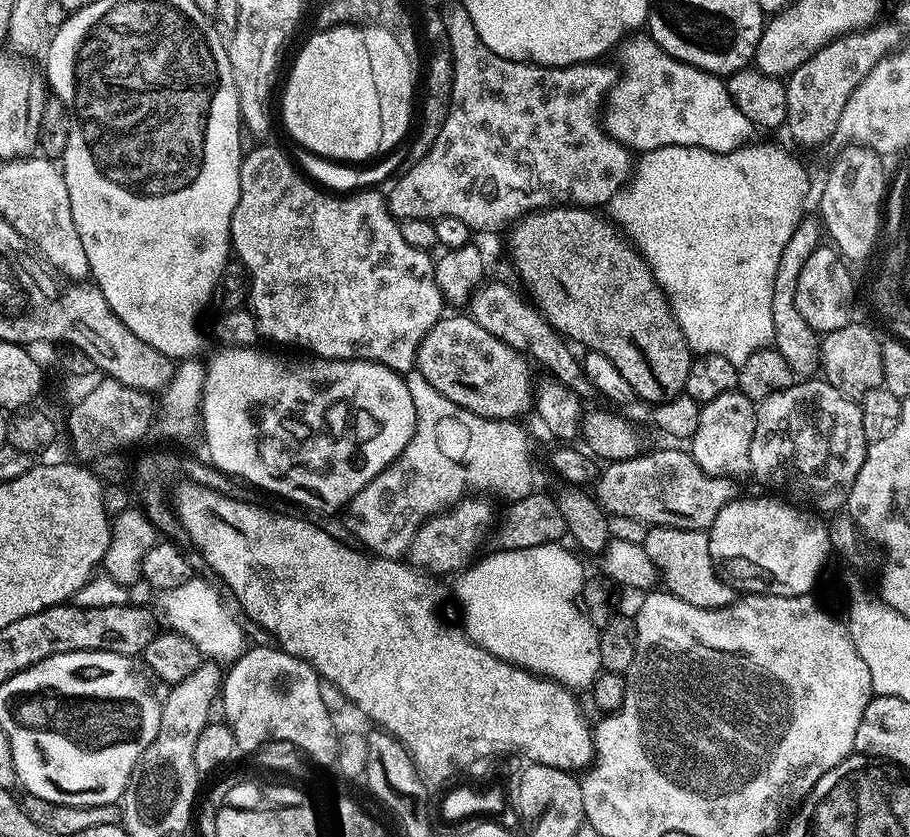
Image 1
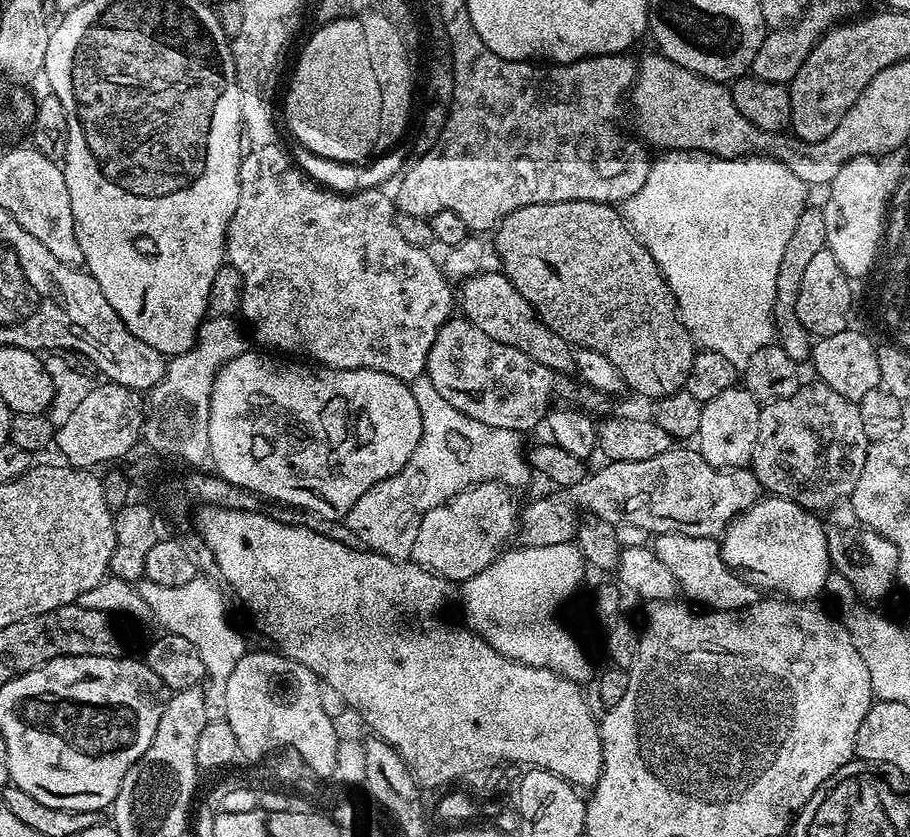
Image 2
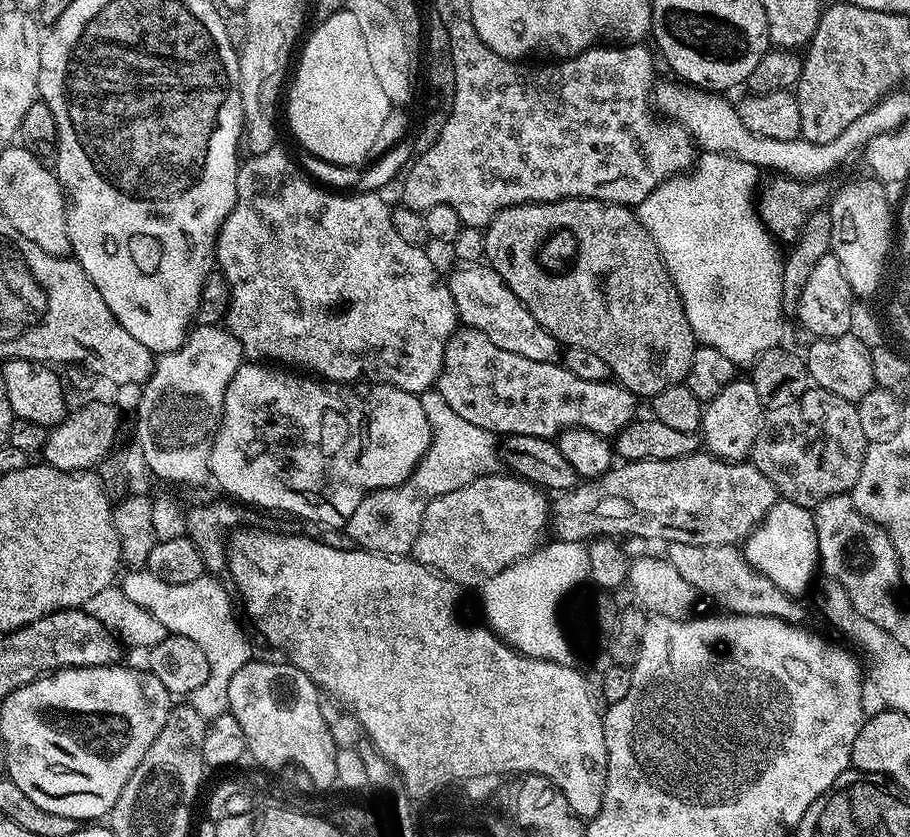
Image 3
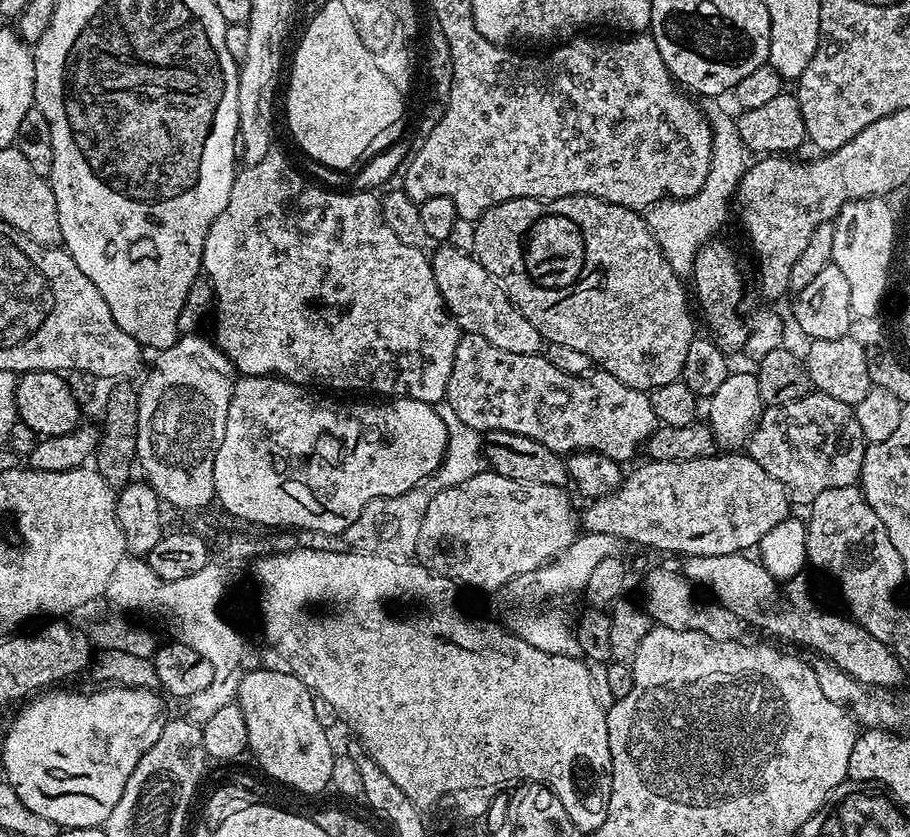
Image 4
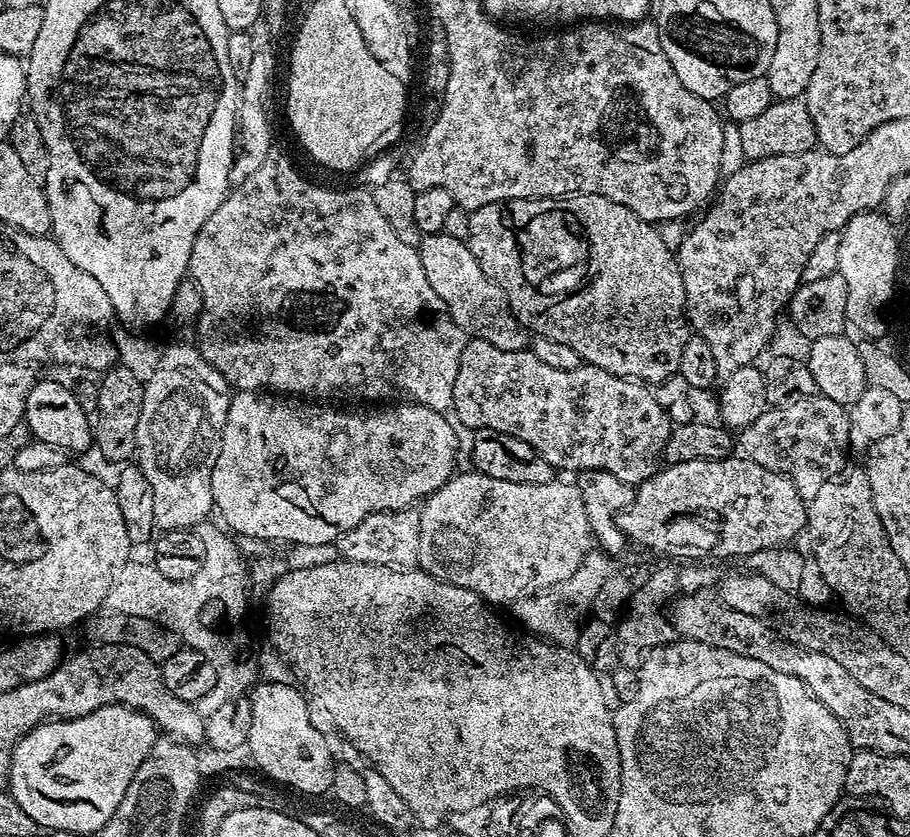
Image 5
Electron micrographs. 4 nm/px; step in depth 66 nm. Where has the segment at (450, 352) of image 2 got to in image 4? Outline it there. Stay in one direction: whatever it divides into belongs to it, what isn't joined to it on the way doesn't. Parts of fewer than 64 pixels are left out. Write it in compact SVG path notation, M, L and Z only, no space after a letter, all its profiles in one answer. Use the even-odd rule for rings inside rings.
M464 332L458 342L458 350L454 350L446 403L475 432L522 434L561 454L598 452L617 462L630 459L639 448L641 451L642 445L658 427L654 406L650 406L647 392L626 386L626 382L618 382L618 378L603 370L593 371L589 376L562 374L562 370L549 362L547 355L510 354L510 350L498 350L498 346L473 332Z

